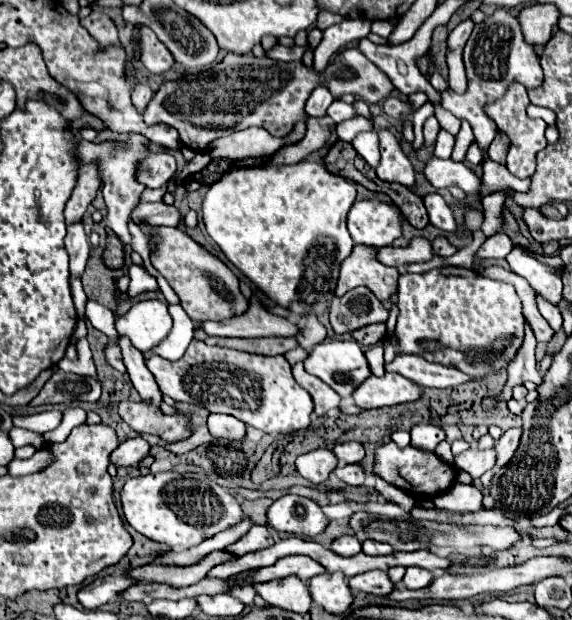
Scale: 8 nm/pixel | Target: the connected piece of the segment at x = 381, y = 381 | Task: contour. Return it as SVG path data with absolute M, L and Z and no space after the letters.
M384 374L382 378L370 376L356 388L352 394L354 404L358 408L382 408L382 406L394 406L402 402L412 402L420 398L420 386L406 380L398 374Z

